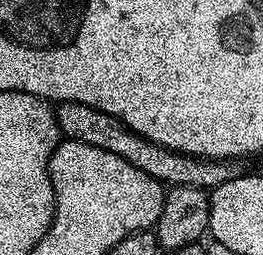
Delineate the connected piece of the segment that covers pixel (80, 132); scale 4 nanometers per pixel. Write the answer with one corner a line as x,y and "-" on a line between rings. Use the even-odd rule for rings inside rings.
61,102
54,107
54,111
60,135
64,139
105,148
105,152
113,152
113,156
121,156
121,160
129,160
133,168
141,168
141,172
153,176
168,187
192,186
198,190
210,192
216,190
221,184
239,177
241,173
240,163
235,160
194,158
188,154
173,152
169,148
153,144
142,138
140,134
134,134
125,123
118,122
113,116
97,108
89,108
89,104

